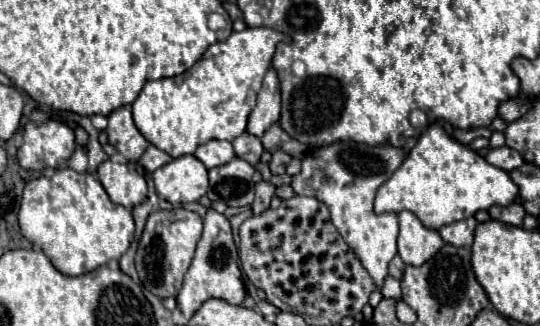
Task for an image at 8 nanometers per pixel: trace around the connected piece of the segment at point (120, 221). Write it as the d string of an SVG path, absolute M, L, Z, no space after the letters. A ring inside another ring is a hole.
M70 167L56 169L52 177L38 177L26 183L18 217L20 217L22 235L34 245L38 245L60 273L72 275L72 277L94 271L114 259L120 259L130 247L132 237L134 237L134 219L132 219L130 209L126 209L124 205L112 203L104 187L92 173L88 171L78 173Z

